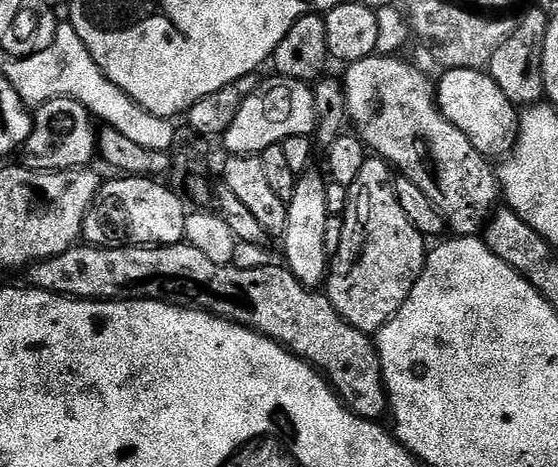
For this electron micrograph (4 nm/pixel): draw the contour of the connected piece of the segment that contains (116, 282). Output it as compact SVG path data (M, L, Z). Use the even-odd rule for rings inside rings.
M79 242L47 260L29 265L29 283L46 292L58 292L76 300L166 300L182 308L201 308L235 324L242 324L274 340L294 356L306 360L317 368L327 380L342 403L365 420L381 421L388 412L386 383L382 381L382 367L378 345L367 333L356 330L339 314L336 306L321 291L305 288L290 269L278 264L262 264L259 268L238 268L229 264L212 262L196 246L188 243L159 244L157 246L115 246L97 248L94 244Z

